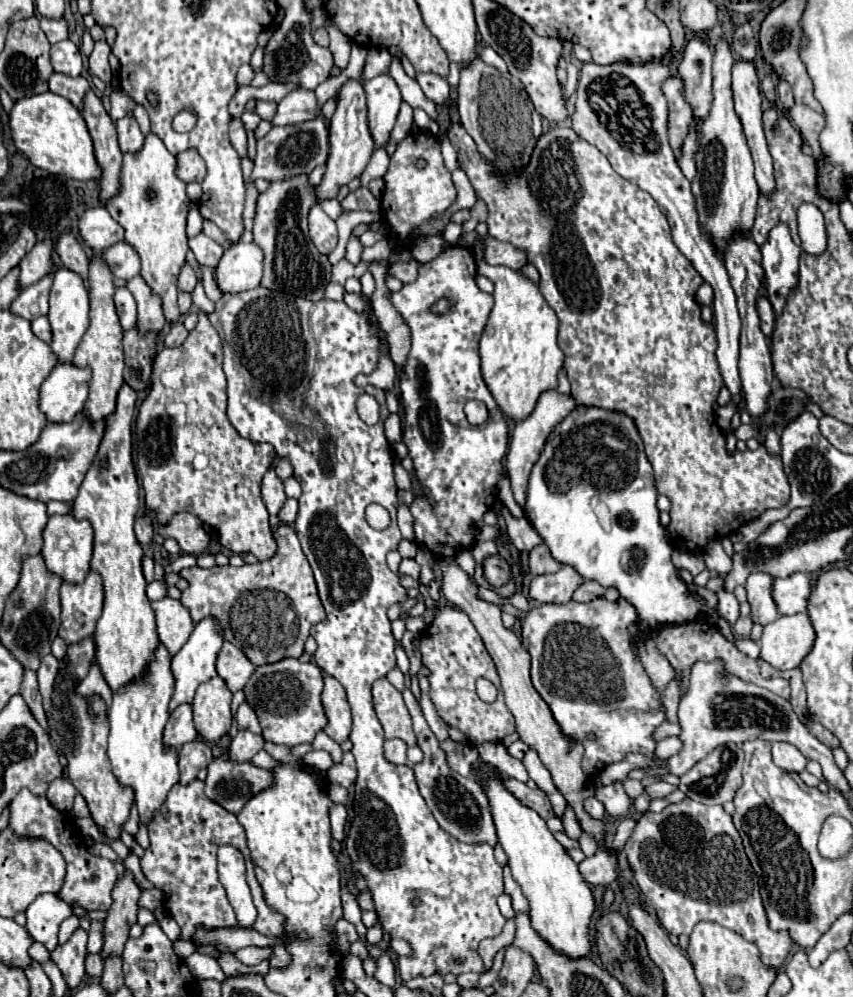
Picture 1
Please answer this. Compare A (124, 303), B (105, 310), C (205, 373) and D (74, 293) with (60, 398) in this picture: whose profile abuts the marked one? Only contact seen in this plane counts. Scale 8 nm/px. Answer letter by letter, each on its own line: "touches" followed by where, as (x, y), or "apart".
A: apart
B: touches (88, 382)
C: apart
D: touches (64, 363)

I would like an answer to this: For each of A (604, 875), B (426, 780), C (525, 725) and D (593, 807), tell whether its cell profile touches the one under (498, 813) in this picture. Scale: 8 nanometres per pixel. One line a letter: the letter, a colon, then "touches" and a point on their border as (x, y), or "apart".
A: touches (583, 877)
B: touches (491, 813)
C: apart
D: apart

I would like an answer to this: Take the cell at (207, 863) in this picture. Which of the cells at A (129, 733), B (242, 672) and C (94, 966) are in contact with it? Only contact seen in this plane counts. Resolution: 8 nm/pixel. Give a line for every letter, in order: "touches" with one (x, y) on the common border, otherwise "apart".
A: touches (163, 803)
B: apart
C: apart

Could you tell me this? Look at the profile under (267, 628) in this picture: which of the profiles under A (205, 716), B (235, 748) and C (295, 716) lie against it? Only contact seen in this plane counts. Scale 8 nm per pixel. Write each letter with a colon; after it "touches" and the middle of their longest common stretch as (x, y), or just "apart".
A: apart
B: apart
C: touches (277, 661)

